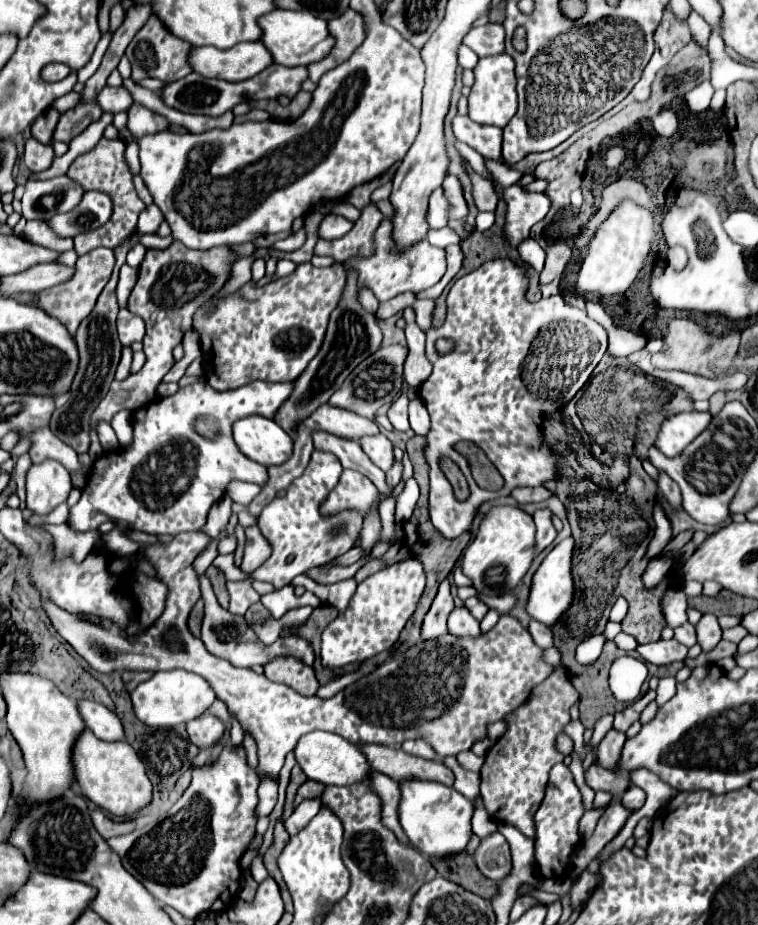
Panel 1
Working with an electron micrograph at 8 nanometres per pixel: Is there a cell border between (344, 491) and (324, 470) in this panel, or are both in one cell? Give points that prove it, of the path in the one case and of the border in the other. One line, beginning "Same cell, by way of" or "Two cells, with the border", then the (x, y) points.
Two cells, with the border (343, 469), (338, 484), (328, 493), (326, 500), (322, 501), (319, 508), (320, 513), (323, 516), (334, 516), (341, 512), (352, 510), (363, 518)

